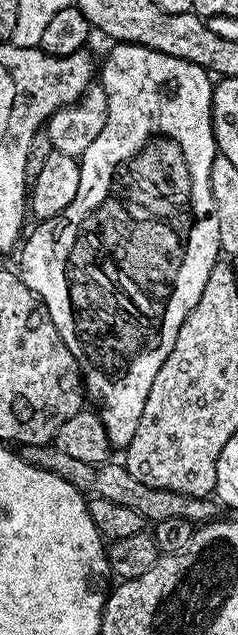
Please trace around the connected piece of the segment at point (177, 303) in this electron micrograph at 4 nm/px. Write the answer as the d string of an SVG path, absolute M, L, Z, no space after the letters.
M116 43L116 44L115 44L115 45L114 45L114 47L112 47L112 48L115 48L115 49L113 49L113 50L112 50L112 52L111 52L111 53L109 53L109 54L108 54L108 56L107 56L107 61L105 61L105 62L104 62L104 64L101 64L101 76L102 76L102 72L103 72L103 77L101 77L101 83L102 83L102 86L103 86L103 89L104 89L104 90L105 90L105 94L106 94L106 95L107 95L107 97L108 97L108 98L109 98L109 118L105 118L105 130L101 130L101 134L97 134L97 139L95 139L95 141L94 141L94 142L92 142L92 144L91 144L91 145L89 145L89 150L85 150L85 154L84 154L84 155L83 155L83 156L82 156L82 158L81 158L81 159L80 159L80 160L79 160L79 185L78 185L78 186L77 186L77 198L73 198L73 202L69 202L69 206L65 206L65 210L64 210L64 211L63 211L63 212L62 212L62 213L61 213L61 215L59 215L59 216L54 216L54 217L53 217L53 218L49 218L49 219L48 219L48 220L41 220L41 221L38 221L38 223L36 223L36 224L35 224L35 225L34 225L34 226L35 226L35 227L36 227L36 228L35 228L35 229L33 229L33 230L32 230L32 232L31 232L31 229L30 229L30 232L29 232L29 235L28 235L28 236L27 236L27 237L26 237L26 239L24 239L24 240L23 240L23 241L22 241L22 244L21 244L21 251L20 251L20 252L19 252L19 253L18 253L18 256L19 256L19 255L20 255L20 256L19 256L19 265L17 265L17 271L18 271L18 273L19 273L19 275L20 275L20 276L22 276L22 278L23 278L23 281L24 281L24 282L25 282L25 286L29 286L29 290L33 290L33 294L37 294L37 298L41 298L41 302L42 302L42 303L43 303L43 305L44 305L44 306L46 306L46 307L47 307L47 309L48 309L48 310L49 310L49 318L53 318L53 326L57 326L57 330L58 330L58 331L59 331L59 333L60 333L60 334L61 334L61 338L62 338L62 339L63 339L63 341L64 341L64 342L65 342L65 346L69 346L69 350L70 350L70 351L71 351L71 353L72 353L72 354L73 354L73 355L74 355L74 356L75 356L75 360L76 360L76 361L77 361L77 362L78 362L78 363L79 363L79 372L80 372L80 374L82 374L82 376L83 376L83 387L84 387L84 389L85 389L85 392L86 392L86 395L87 395L87 396L88 396L88 397L89 397L89 400L90 400L90 403L91 403L91 400L92 400L92 402L93 402L93 403L95 403L95 404L96 404L96 405L95 405L95 404L92 404L92 405L94 405L94 407L95 407L95 408L96 408L96 409L97 409L97 411L98 411L98 414L99 414L99 417L100 417L100 418L101 418L101 422L102 422L102 423L103 423L103 425L104 425L104 426L105 426L105 430L106 430L106 431L107 431L107 436L108 436L108 438L110 438L110 440L111 440L111 443L112 443L112 445L114 445L114 447L115 447L115 448L116 448L116 449L119 449L119 450L125 450L125 449L127 449L127 447L128 447L128 446L129 446L129 442L133 442L133 433L135 433L135 431L136 431L136 430L137 430L137 422L141 422L141 413L142 413L142 412L144 412L144 410L145 410L145 398L149 398L149 390L150 390L150 389L151 389L151 388L152 388L152 387L153 387L153 378L157 378L157 370L161 370L161 366L162 366L162 364L164 364L164 362L165 362L165 358L169 358L169 354L170 354L170 353L171 353L171 351L172 351L172 350L173 350L173 342L177 342L177 330L181 330L181 322L185 322L185 318L186 318L186 317L187 317L187 315L188 315L188 314L189 314L189 310L193 310L193 306L197 306L197 298L201 298L201 294L202 294L202 293L203 293L203 291L204 291L204 290L205 290L205 282L206 282L206 280L208 280L208 278L209 278L209 270L213 270L213 266L214 266L214 265L215 265L215 264L217 264L217 263L220 263L220 260L221 260L221 249L220 249L220 247L219 247L219 219L218 219L218 218L217 218L217 210L216 210L216 209L215 209L215 203L214 203L214 202L213 202L213 190L212 190L212 189L211 189L211 183L210 183L210 182L209 182L209 174L210 174L210 173L211 173L211 167L212 167L212 166L213 166L213 162L214 162L214 161L215 161L215 157L216 157L216 155L217 155L217 149L216 149L216 147L215 147L215 131L214 131L214 130L213 130L213 122L212 122L212 121L211 121L211 93L212 93L212 91L213 91L213 80L212 80L212 77L211 77L211 76L210 76L210 75L209 75L209 73L208 73L208 71L207 71L207 69L206 69L206 68L202 68L202 67L201 67L201 66L197 66L197 65L196 65L196 64L194 64L194 63L193 63L193 62L189 62L189 61L188 61L188 60L182 60L182 59L181 59L181 58L173 58L173 57L172 57L172 56L170 56L170 55L169 55L169 54L161 54L161 53L160 53L160 52L158 52L158 51L157 51L157 50L149 50L149 49L148 49L148 48L146 48L146 47L145 47L145 46L137 46L137 45L136 45L136 44L121 44L121 43Z

